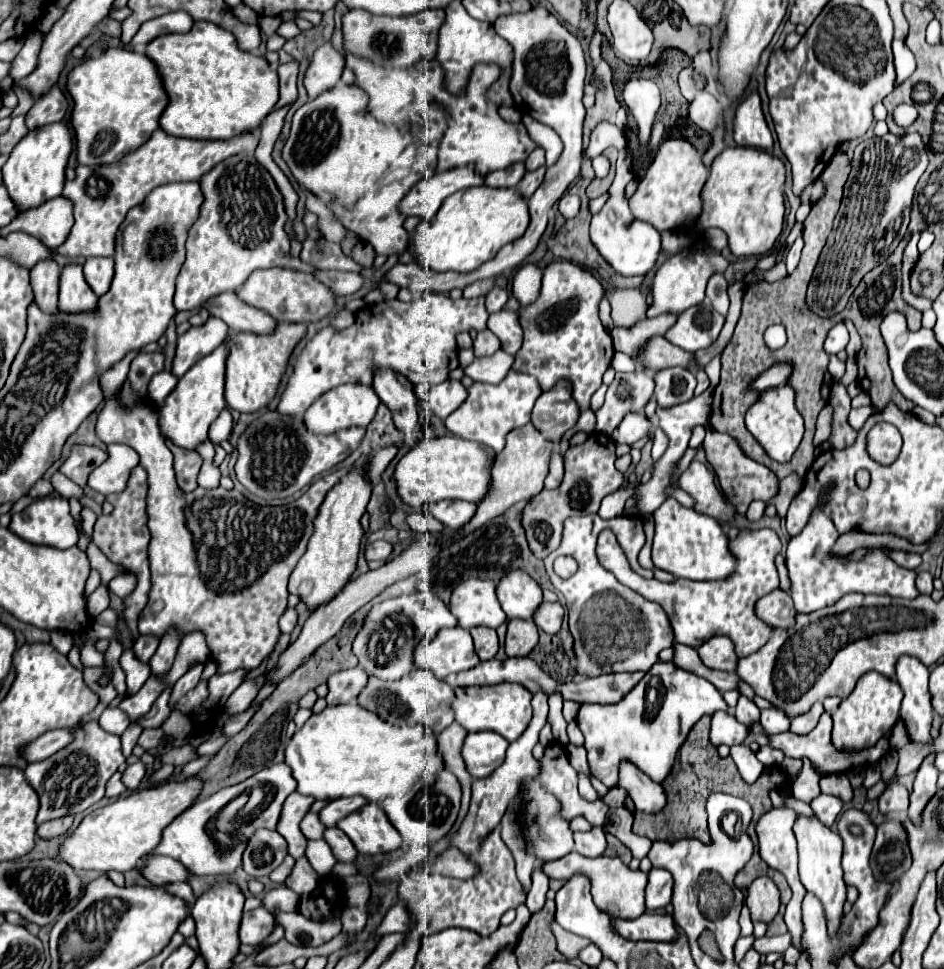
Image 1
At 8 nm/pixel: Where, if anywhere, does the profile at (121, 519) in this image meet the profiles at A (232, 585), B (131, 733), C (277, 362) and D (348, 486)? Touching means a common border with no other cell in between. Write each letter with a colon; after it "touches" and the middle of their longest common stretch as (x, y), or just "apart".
A: touches (148, 546)
B: apart
C: apart
D: apart

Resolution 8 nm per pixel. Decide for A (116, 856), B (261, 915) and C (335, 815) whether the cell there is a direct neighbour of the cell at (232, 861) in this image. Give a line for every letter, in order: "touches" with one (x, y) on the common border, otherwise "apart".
A: touches (169, 824)
B: apart
C: apart

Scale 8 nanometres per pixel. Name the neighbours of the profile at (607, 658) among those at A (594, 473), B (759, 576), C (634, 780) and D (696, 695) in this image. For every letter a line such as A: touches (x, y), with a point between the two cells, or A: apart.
A: touches (563, 529)
B: touches (635, 572)
C: apart
D: touches (651, 666)

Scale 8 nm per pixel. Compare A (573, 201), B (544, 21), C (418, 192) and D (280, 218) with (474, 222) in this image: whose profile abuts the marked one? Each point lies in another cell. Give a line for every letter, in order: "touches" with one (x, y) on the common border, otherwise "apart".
A: apart
B: touches (488, 260)
C: touches (449, 196)
D: apart

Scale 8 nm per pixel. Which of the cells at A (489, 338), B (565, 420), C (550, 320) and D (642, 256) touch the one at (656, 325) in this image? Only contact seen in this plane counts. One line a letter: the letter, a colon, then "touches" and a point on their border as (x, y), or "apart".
A: apart
B: apart
C: touches (612, 341)
D: apart

